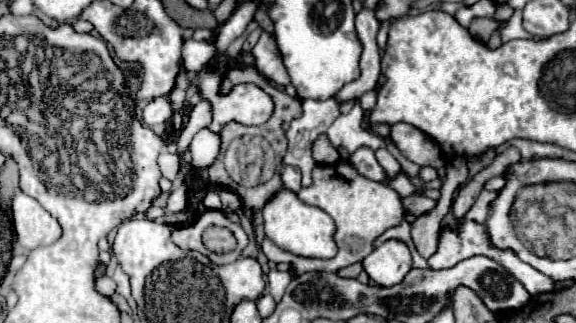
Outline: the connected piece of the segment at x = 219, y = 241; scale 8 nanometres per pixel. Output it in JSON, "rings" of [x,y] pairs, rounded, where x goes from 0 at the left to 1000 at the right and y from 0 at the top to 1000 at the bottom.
{"rings":[[[354,721],[351,746],[368,783],[399,783],[410,771],[410,734],[403,721]]]}

